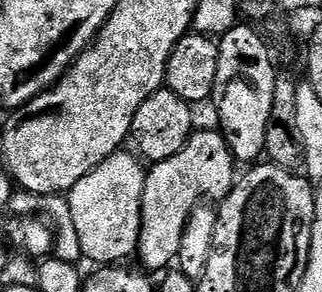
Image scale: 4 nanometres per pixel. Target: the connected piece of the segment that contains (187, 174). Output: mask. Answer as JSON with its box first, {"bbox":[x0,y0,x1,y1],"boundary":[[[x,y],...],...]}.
{"bbox":[137,128,237,270],"boundary":[[[214,128],[202,129],[191,134],[189,143],[185,143],[185,147],[181,147],[181,151],[173,155],[173,159],[154,162],[150,166],[151,169],[146,170],[137,250],[137,258],[139,257],[140,263],[144,265],[140,265],[144,270],[166,270],[170,266],[167,264],[170,261],[172,264],[179,256],[181,235],[185,235],[185,227],[196,205],[204,199],[210,199],[215,203],[222,202],[235,186],[237,162],[222,132]]]}

